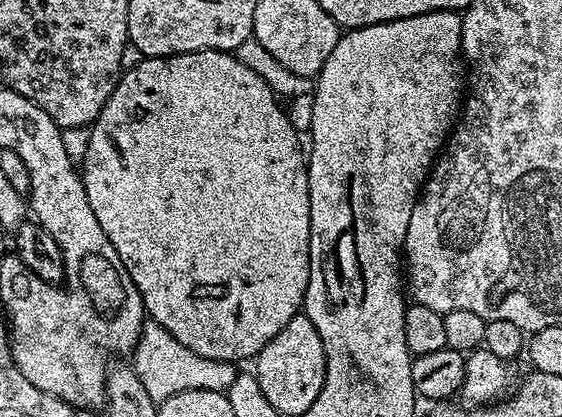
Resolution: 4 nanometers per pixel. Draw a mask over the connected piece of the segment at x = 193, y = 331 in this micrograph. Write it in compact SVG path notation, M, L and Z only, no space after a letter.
M196 50L190 54L168 54L166 58L142 57L140 61L138 66L133 66L130 70L128 67L122 73L121 79L117 81L115 92L111 92L107 104L88 127L87 156L79 163L81 183L87 192L87 204L91 204L91 212L95 212L95 220L99 220L103 232L107 232L107 240L111 240L111 244L115 244L115 252L119 252L119 260L123 260L123 264L143 300L146 315L152 321L158 322L163 329L171 332L171 336L175 336L175 340L179 340L179 344L191 348L191 352L199 352L199 356L207 356L207 360L227 360L234 364L241 364L244 358L256 359L258 352L281 331L283 324L287 324L287 320L291 320L305 305L305 293L309 283L309 241L311 240L311 200L309 199L309 168L306 151L303 146L301 150L301 142L297 139L297 130L293 127L292 120L285 115L284 108L277 103L280 102L278 95L274 94L266 82L259 80L259 76L255 76L255 72L251 72L251 68L247 68L247 64L240 62L232 53L223 50Z

